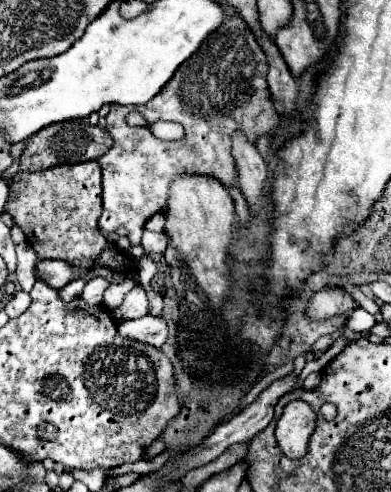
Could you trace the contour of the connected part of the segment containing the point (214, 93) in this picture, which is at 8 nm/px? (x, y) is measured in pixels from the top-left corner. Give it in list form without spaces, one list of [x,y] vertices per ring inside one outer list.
[[[228,16],[206,42],[176,70],[170,82],[136,110],[148,120],[170,120],[184,126],[186,136],[178,142],[158,140],[150,128],[132,128],[124,124],[126,114],[134,106],[110,106],[106,116],[106,130],[114,146],[98,158],[102,168],[104,212],[100,228],[114,232],[124,226],[132,246],[140,246],[146,220],[162,212],[168,200],[168,188],[176,174],[204,174],[226,186],[238,184],[238,174],[230,154],[230,134],[242,130],[250,142],[262,134],[274,134],[278,128],[278,114],[270,100],[266,82],[268,64],[266,54],[258,46],[250,26],[240,16]]]

